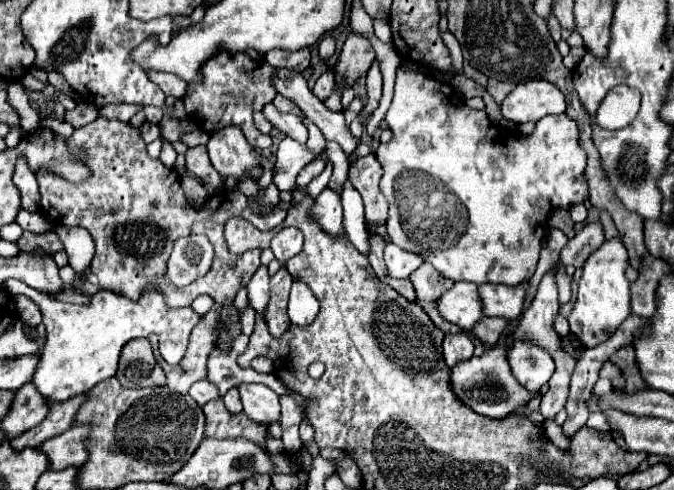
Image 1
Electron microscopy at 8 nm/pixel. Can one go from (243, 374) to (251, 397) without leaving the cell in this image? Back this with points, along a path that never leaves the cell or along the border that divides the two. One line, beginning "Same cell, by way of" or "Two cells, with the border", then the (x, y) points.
Two cells, with the border (237, 387), (237, 385), (241, 383), (264, 384), (265, 386), (268, 386), (274, 392), (276, 392), (276, 394), (280, 398)

